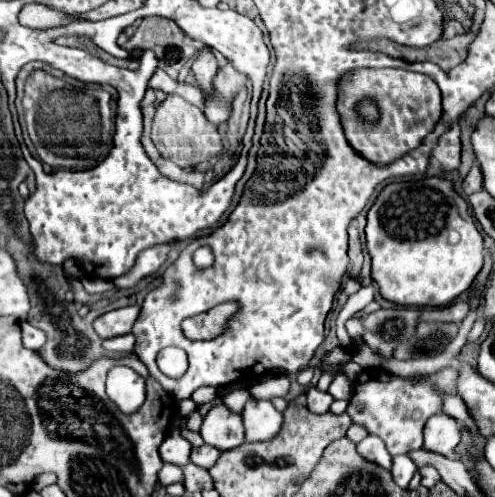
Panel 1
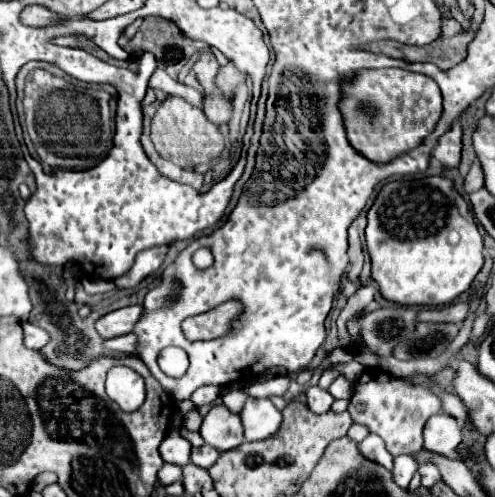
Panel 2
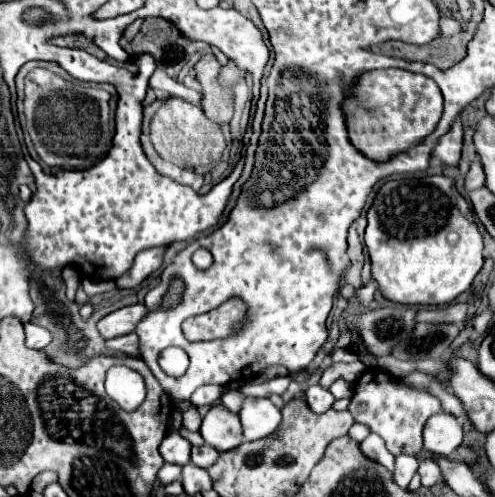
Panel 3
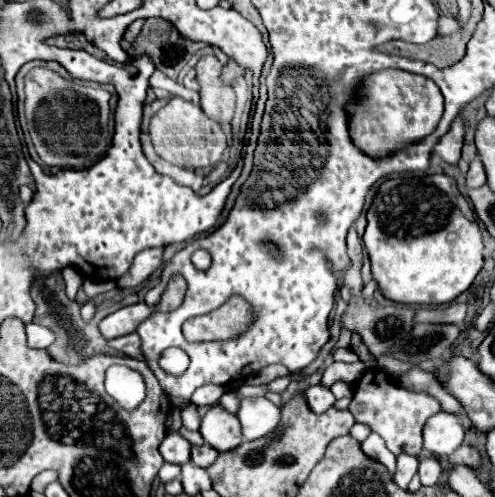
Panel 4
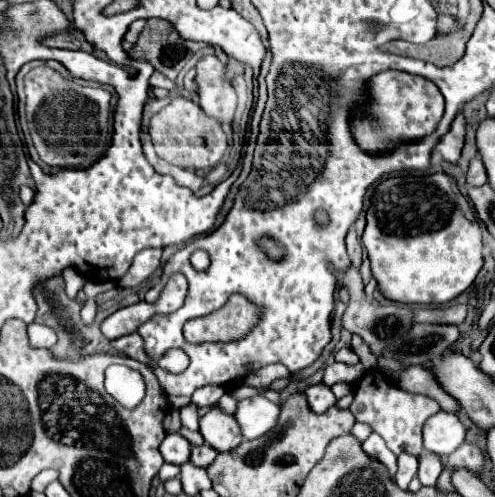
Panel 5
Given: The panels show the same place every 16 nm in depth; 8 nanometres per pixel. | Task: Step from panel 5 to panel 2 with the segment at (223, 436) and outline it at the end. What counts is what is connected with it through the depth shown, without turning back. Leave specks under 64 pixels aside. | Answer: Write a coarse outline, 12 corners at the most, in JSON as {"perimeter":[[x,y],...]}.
{"perimeter":[[212,406],[200,434],[220,452],[244,442],[240,416]]}

